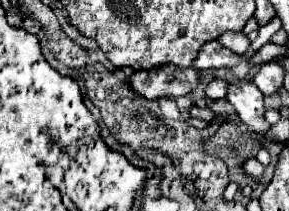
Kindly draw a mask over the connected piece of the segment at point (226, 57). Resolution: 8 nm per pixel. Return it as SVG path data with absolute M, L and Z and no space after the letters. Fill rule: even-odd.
M209 41L201 47L197 59L193 61L195 69L219 69L219 67L231 67L233 73L243 79L247 77L247 69L249 69L249 61L245 61L241 55L229 51L227 47L219 45L219 41Z

